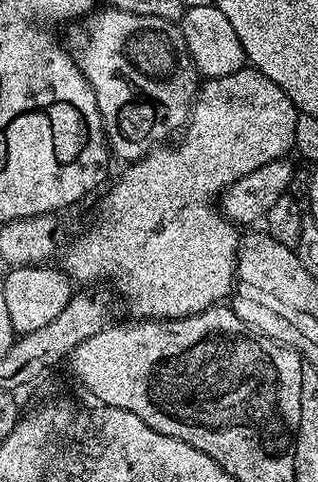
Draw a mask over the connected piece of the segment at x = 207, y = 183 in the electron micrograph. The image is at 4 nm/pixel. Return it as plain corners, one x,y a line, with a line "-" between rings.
245,68
234,72
232,75
221,78
209,78
201,85
195,102
192,103
192,112
188,115
188,125
184,127
179,135
176,147
172,144
165,144
155,150
149,150
144,158
125,165
124,175
113,184
108,190
108,195
100,202
100,211
96,214
96,219
88,226
88,231
69,248
64,254
62,269
73,283
76,284
96,284
92,282
112,282
111,289
117,295
128,298
128,310
136,320
159,320
162,318
185,318
191,314
197,314
203,310
208,310
212,306
223,303
232,293
232,287
236,282
236,264
240,252
242,234
233,223
224,217
218,209
218,199
228,189
230,184
241,182
250,172
262,168
262,164
270,164
274,160
285,157
294,147
294,124
296,123
297,108
270,80
270,76
262,76
262,72
251,68

